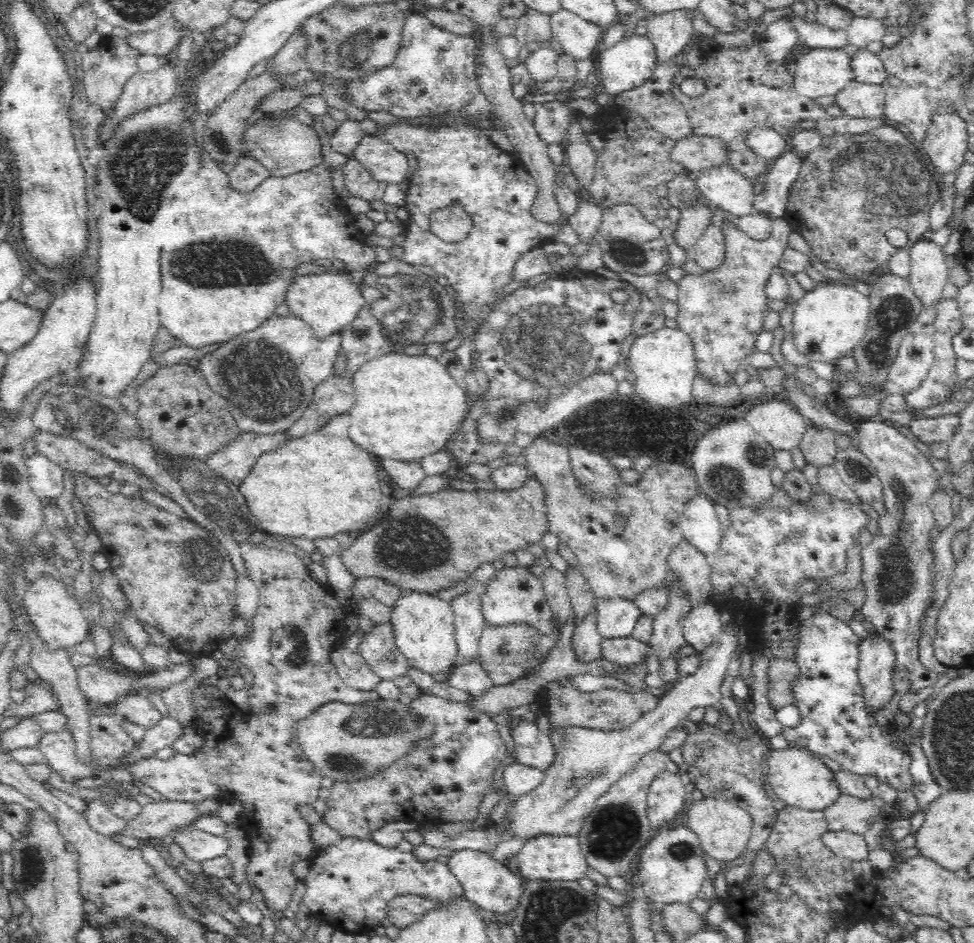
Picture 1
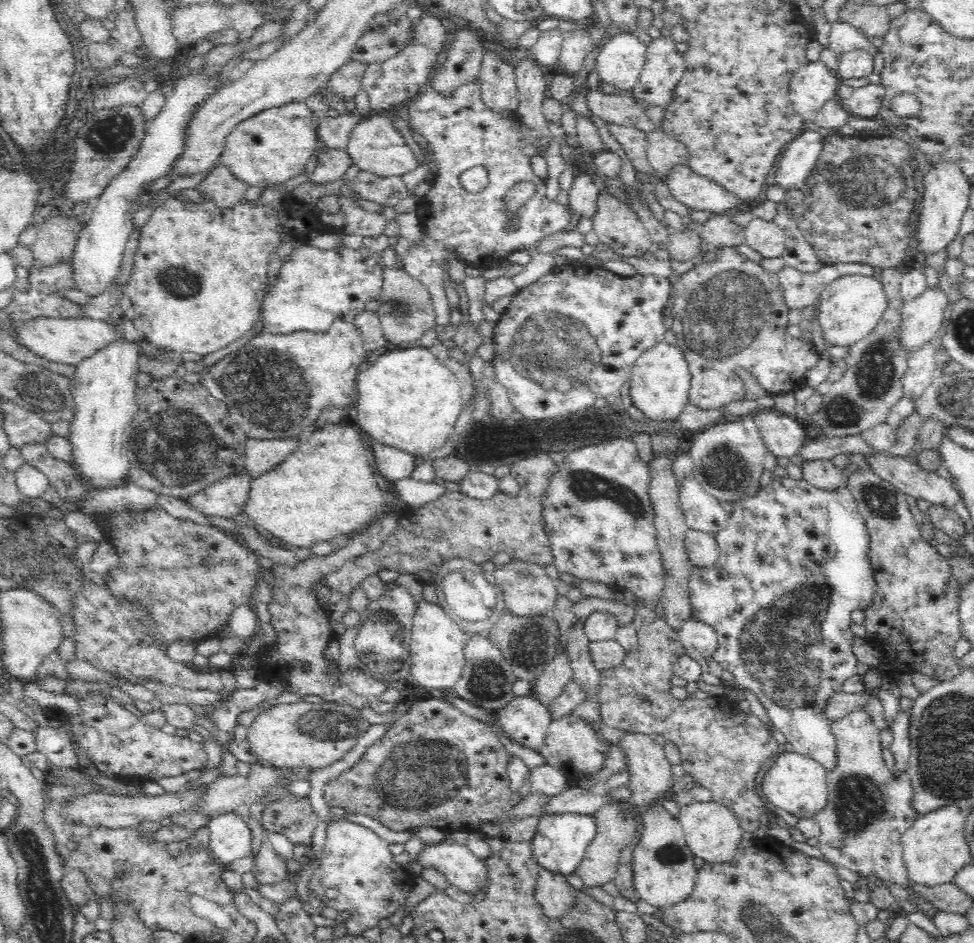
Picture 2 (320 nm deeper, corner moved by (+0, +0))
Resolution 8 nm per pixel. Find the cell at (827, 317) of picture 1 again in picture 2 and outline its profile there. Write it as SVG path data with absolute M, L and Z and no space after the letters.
M846 275L826 285L816 302L813 313L820 325L827 346L850 347L867 337L886 312L887 298L882 283L874 277Z

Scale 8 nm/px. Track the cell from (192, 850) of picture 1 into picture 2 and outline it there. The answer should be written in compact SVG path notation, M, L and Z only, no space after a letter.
M226 813L210 819L209 850L212 857L222 866L238 860L253 857L253 834L247 822L236 813Z

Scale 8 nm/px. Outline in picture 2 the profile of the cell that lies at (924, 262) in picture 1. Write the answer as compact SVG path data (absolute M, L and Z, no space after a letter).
M927 286L923 293L907 300L902 306L901 338L908 354L910 350L934 341L945 325L944 310L950 304L944 290Z

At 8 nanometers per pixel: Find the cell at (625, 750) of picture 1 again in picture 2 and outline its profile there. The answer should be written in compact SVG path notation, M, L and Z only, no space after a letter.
M570 712L560 718L552 719L547 729L544 748L540 750L540 754L544 756L546 764L563 772L568 780L568 785L577 784L582 776L583 780L594 778L606 766L606 760L610 756L608 750L613 743L606 741L600 732L594 730L594 726L590 722L586 722L582 717L577 717Z

